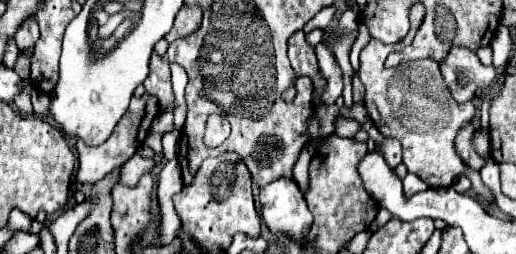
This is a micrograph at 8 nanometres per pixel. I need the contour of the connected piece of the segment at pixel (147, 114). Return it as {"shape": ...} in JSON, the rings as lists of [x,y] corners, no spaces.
{"shape":[[[145,94],[143,98],[133,98],[127,110],[127,116],[123,116],[123,120],[119,120],[119,124],[115,126],[115,132],[101,144],[101,146],[87,146],[83,144],[83,140],[77,140],[77,152],[79,152],[79,172],[77,172],[77,182],[79,184],[97,184],[99,180],[103,180],[109,172],[113,172],[115,168],[119,168],[123,162],[127,162],[137,148],[143,144],[151,120],[159,114],[159,106],[155,104],[155,96]]]}

